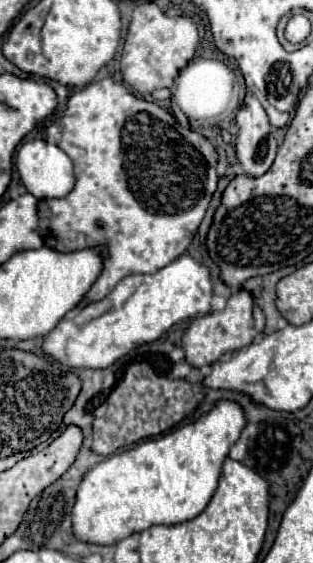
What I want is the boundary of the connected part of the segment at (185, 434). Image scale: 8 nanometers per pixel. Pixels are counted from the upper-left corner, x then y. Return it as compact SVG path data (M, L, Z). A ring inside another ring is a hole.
M218 400L214 408L204 416L200 416L196 422L182 424L176 430L170 430L168 434L144 440L134 448L104 458L84 476L76 492L76 504L72 508L72 524L76 538L92 544L114 544L124 540L132 532L142 532L154 524L170 526L196 518L216 492L220 468L230 448L240 438L244 426L246 426L246 416L238 402Z

